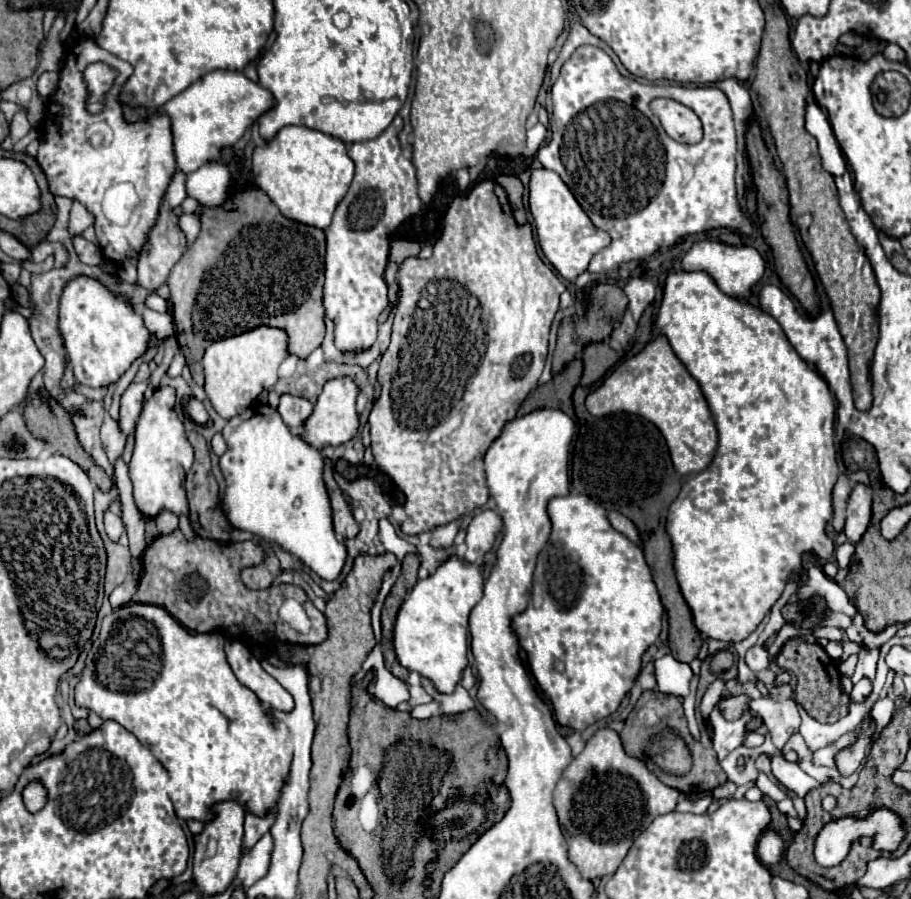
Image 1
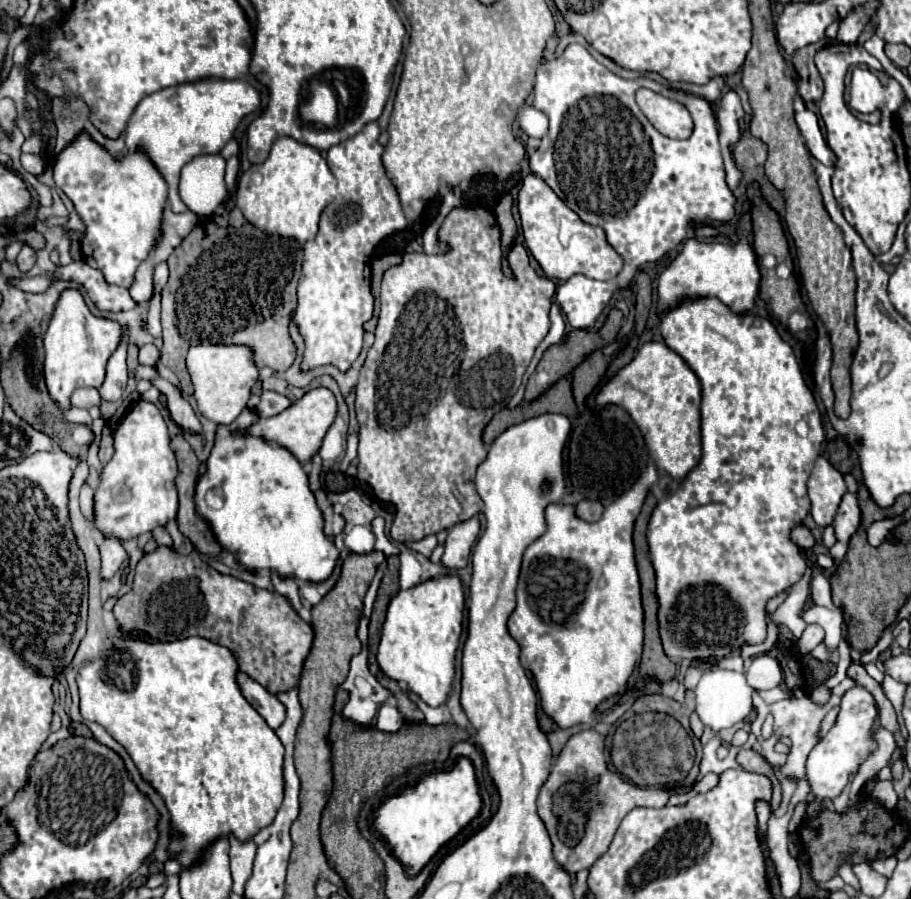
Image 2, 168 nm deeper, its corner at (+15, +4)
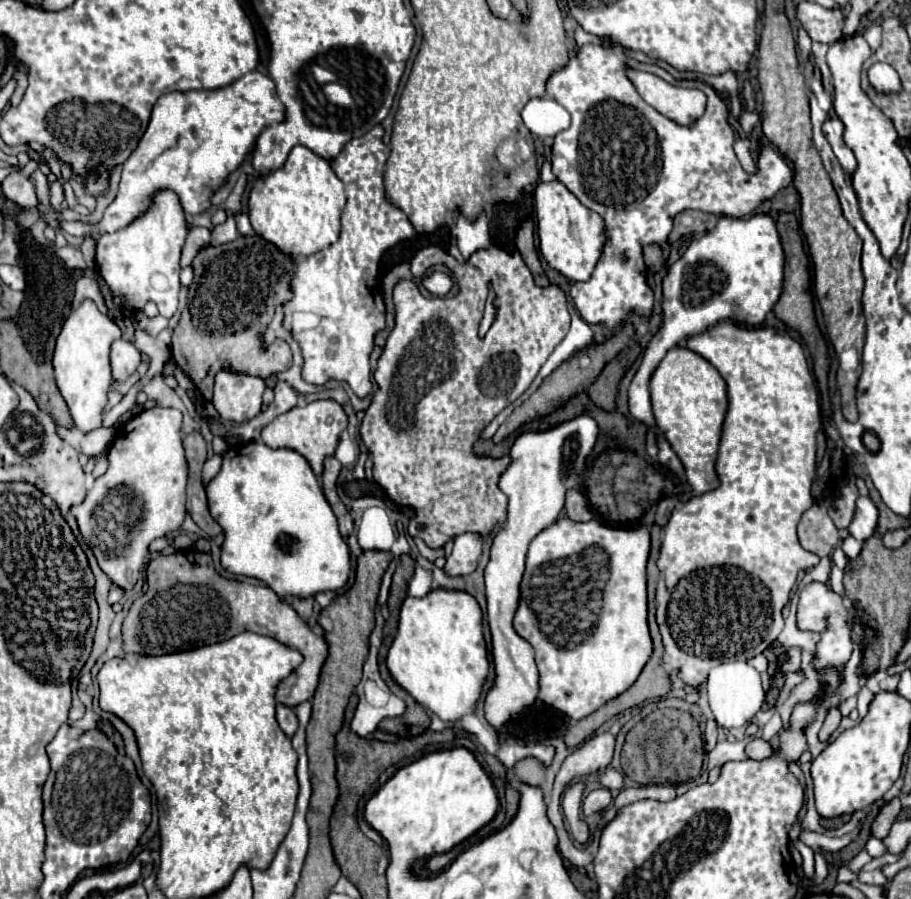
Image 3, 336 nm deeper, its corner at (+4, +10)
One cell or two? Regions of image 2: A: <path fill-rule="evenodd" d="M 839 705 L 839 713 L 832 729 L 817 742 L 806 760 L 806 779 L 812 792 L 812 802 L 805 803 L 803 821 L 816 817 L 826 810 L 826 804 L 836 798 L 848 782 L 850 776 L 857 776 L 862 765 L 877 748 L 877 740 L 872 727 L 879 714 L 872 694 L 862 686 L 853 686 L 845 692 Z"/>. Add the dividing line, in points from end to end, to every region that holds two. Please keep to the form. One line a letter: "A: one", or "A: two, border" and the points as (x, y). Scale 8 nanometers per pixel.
A: one

